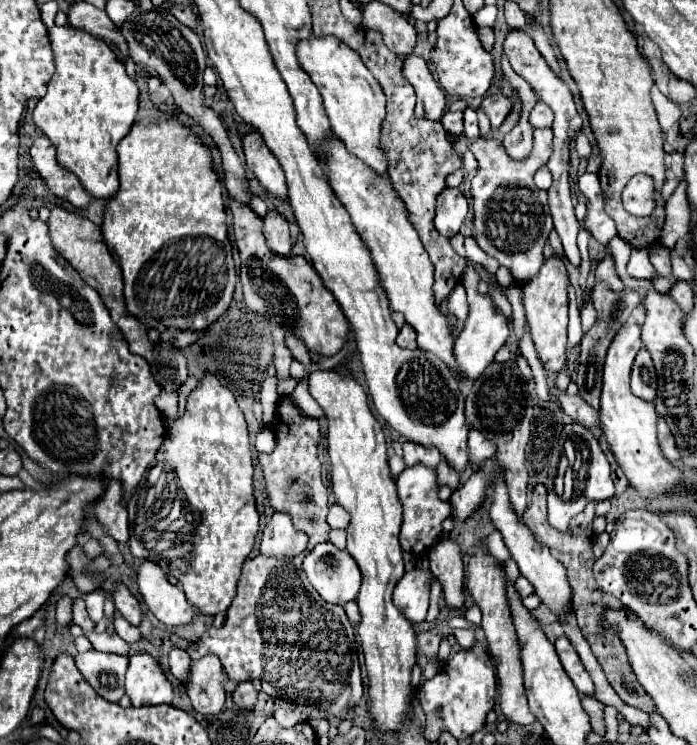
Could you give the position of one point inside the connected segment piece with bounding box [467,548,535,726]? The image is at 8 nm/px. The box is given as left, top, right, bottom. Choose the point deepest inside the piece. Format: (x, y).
(486, 583)

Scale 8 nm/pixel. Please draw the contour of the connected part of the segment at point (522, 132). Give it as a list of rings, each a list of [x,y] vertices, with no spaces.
[[[521,118],[521,122],[505,136],[503,146],[513,160],[521,160],[521,158],[527,158],[531,154],[531,150],[533,150],[531,126],[525,118]]]

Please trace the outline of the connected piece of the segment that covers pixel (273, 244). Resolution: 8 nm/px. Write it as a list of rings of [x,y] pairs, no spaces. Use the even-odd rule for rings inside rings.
[[[269,210],[265,216],[265,226],[263,226],[263,234],[267,238],[269,248],[275,254],[287,256],[291,252],[291,234],[289,234],[289,222],[277,212],[277,210]]]

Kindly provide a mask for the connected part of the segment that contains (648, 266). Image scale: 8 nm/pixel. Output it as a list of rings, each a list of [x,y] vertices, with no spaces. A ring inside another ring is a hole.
[[[631,248],[631,256],[625,270],[633,278],[653,278],[653,272],[655,272],[653,264],[649,262],[649,252],[637,250],[637,248]]]

